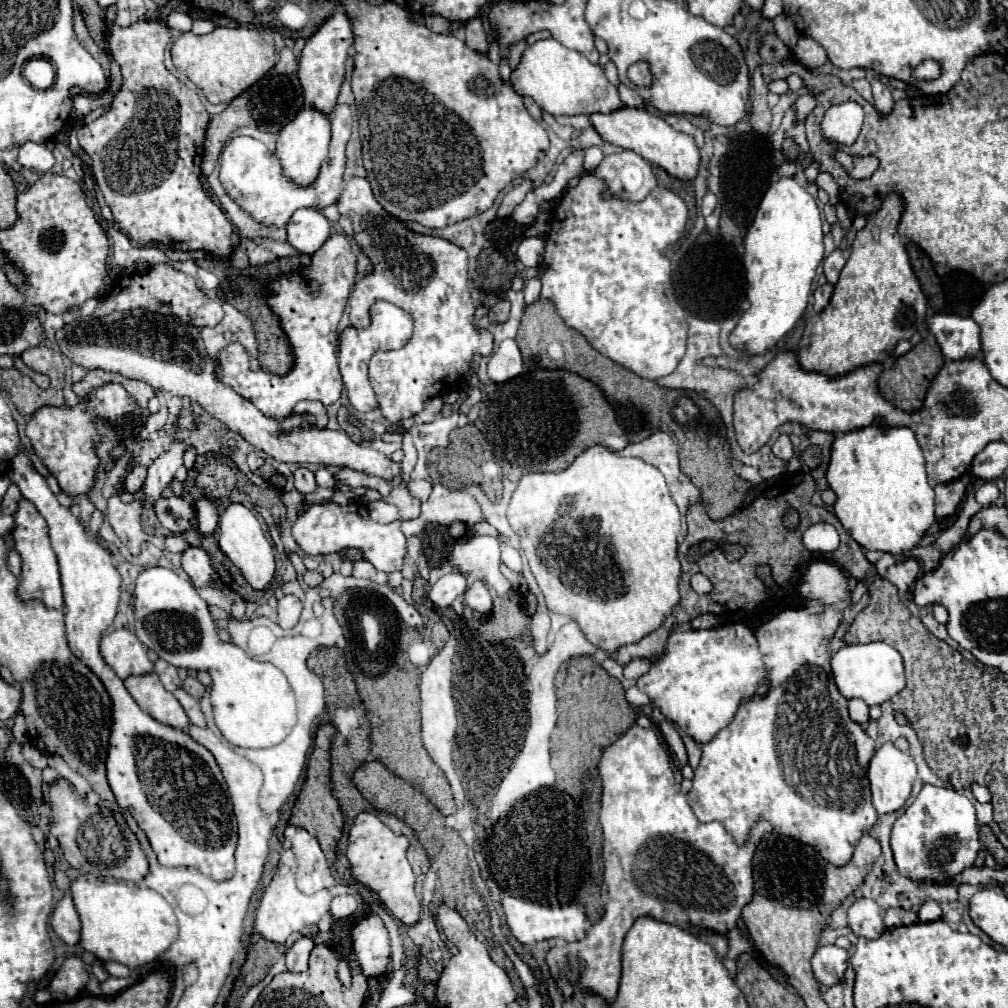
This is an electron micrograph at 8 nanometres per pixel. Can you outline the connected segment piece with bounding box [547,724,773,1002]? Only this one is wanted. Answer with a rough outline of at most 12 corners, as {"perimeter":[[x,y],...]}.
{"perimeter":[[657,730],[599,760],[611,900],[547,964],[613,1002],[623,938],[651,916],[735,928],[761,820],[737,846],[699,822]]}

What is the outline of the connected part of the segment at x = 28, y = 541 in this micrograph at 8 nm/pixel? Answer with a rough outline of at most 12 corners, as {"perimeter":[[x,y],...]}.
{"perimeter":[[21,498],[17,596],[63,608],[57,556],[35,504]]}

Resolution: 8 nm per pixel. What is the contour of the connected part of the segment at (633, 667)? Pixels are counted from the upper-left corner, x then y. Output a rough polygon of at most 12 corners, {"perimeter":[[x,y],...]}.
{"perimeter":[[631,660],[623,670],[625,678],[641,678],[651,662]]}

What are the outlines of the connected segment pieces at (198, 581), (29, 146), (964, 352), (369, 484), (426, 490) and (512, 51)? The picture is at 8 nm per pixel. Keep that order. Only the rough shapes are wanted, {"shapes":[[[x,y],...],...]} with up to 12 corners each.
{"shapes":[[[187,546],[181,566],[197,588],[209,584],[213,566],[203,548]],[[45,144],[19,148],[23,168],[45,174],[53,168],[53,152]],[[933,314],[929,332],[945,358],[963,360],[981,350],[973,318]],[[343,468],[339,484],[351,488],[373,488],[387,496],[391,486],[379,476]],[[409,482],[411,494],[425,502],[431,494],[431,482]],[[527,40],[509,46],[509,64],[517,68]]]}

